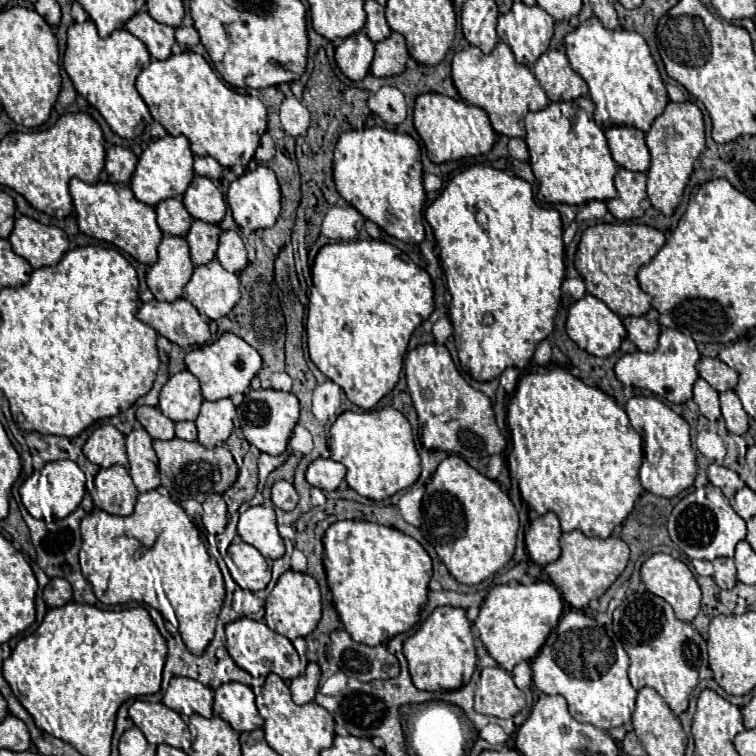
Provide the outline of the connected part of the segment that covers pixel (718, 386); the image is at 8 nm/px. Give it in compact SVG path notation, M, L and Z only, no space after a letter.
M700 358L696 370L700 378L704 378L718 392L732 390L738 384L738 374L718 358Z

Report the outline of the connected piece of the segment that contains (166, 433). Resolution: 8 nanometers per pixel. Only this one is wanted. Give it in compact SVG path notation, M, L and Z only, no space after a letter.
M140 406L136 410L136 418L152 438L156 438L156 440L172 440L174 438L174 422L170 418L166 418L158 408Z

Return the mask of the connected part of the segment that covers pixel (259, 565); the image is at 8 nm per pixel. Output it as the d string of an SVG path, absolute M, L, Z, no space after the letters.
M232 542L227 558L225 563L240 588L256 592L268 586L270 566L254 546L246 542Z

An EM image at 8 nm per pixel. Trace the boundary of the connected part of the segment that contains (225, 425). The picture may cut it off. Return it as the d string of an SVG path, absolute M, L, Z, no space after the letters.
M204 400L200 416L196 420L198 442L206 448L222 446L234 428L232 424L234 416L236 410L232 400L216 400L216 402Z

